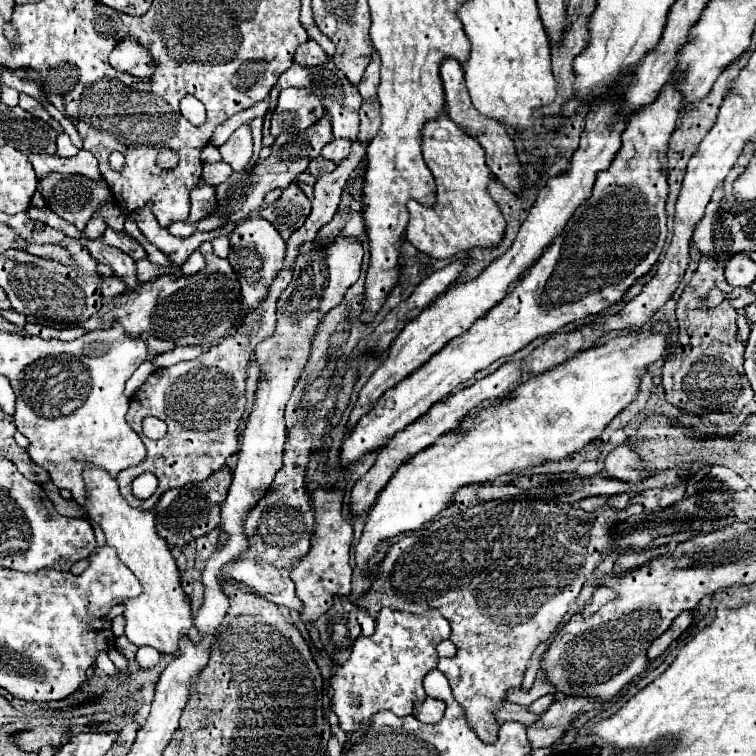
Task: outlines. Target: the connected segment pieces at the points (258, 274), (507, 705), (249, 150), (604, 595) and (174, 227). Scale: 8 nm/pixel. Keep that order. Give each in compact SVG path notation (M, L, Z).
M255 216L255 218L245 218L235 226L235 230L229 234L229 242L231 242L229 264L239 278L243 294L243 312L247 314L257 306L259 298L267 296L267 288L283 264L285 240L277 234L271 222Z
M503 702L499 706L499 710L495 712L495 720L497 722L505 722L505 720L517 720L517 722L525 722L525 726L533 724L537 720L535 714L527 712L525 706L519 706L519 704L513 704L513 702Z
M249 124L239 126L233 136L219 148L225 162L231 164L235 172L243 170L253 154L253 140L251 140L251 128Z
M597 588L595 590L595 594L593 594L593 600L591 600L591 604L585 608L585 612L583 614L593 614L595 610L599 610L599 606L601 604L605 604L605 602L609 602L611 598L615 598L615 592L613 590L607 590L607 588Z
M175 222L175 224L171 224L167 230L169 230L173 236L177 236L177 238L191 238L193 232L195 232L195 226L193 226L193 224L185 224L185 222Z

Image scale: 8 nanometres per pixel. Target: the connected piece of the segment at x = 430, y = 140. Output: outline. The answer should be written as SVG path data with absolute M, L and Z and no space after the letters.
M445 112L435 120L425 122L421 136L425 164L435 176L437 200L433 206L425 206L417 200L407 202L409 224L405 238L417 250L441 260L471 248L497 246L505 230L505 220L493 198L487 194L491 170L485 164L485 152L481 144L471 138L459 124L455 124Z

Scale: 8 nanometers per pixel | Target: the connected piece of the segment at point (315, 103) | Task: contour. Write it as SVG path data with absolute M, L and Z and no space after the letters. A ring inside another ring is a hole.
M299 88L281 90L277 108L271 118L270 133L276 138L279 134L307 130L307 124L319 122L323 114L323 104L311 92Z

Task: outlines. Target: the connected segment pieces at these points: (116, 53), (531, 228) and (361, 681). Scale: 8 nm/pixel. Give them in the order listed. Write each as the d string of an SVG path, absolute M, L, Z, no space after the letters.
M125 38L123 42L119 42L111 52L109 62L113 68L125 70L137 78L149 78L155 72L155 62L151 54L133 38Z
M611 94L611 96L601 98L599 102L591 104L589 114L585 116L587 126L581 134L581 144L575 150L575 154L571 156L567 172L549 178L547 184L539 190L539 196L537 196L533 208L529 210L527 220L521 224L521 230L519 230L515 242L511 244L511 248L503 256L495 258L477 278L455 284L445 294L441 294L429 308L425 308L417 318L413 318L411 322L405 324L405 328L393 340L387 358L383 358L379 368L371 374L367 384L361 388L359 398L351 410L349 422L345 426L345 434L349 434L353 430L353 426L359 422L359 418L375 406L377 398L381 398L385 390L393 388L403 378L407 378L413 370L423 366L447 342L451 342L455 336L463 334L477 318L485 316L489 312L489 308L493 308L497 302L501 302L501 298L509 290L509 284L515 282L521 274L525 274L535 264L535 260L539 260L539 256L545 252L545 248L551 244L551 240L555 240L561 234L567 220L573 216L573 212L591 196L597 172L607 170L611 166L615 154L621 148L621 132L625 130L625 126L619 126L619 130L607 130L607 118L611 118L611 110L615 110L615 98L617 96Z
M383 608L375 620L375 634L359 636L353 644L351 658L343 666L337 666L331 678L331 688L335 692L331 710L339 716L341 728L351 734L379 710L391 710L397 716L411 714L415 696L417 700L425 698L425 674L439 662L437 644L449 636L449 622L435 610L415 616Z

